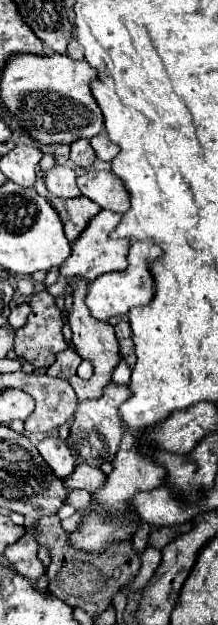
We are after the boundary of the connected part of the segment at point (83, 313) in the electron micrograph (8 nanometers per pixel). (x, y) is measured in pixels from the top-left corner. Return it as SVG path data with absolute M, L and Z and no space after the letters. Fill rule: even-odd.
M68 279L68 287L72 289L72 311L68 315L68 325L72 329L72 341L74 341L74 347L76 347L76 353L84 359L90 359L92 365L94 365L94 375L92 379L88 381L82 381L78 377L72 377L70 379L70 385L74 387L76 395L78 395L78 401L82 399L96 399L102 395L102 389L110 383L110 375L112 375L112 369L114 365L118 363L118 341L114 337L114 329L108 321L98 321L90 315L90 309L86 307L84 303L84 297L86 297L86 281L84 279Z

